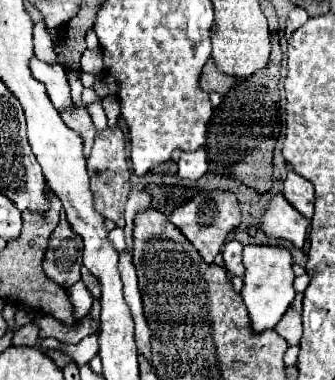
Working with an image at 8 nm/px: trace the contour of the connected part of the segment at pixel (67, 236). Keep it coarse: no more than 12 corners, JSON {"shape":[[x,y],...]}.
{"shape":[[65,212],[49,238],[43,270],[63,288],[81,280],[81,236]]}

